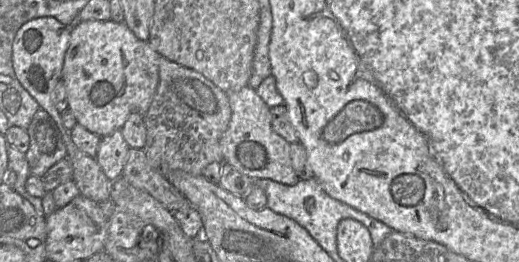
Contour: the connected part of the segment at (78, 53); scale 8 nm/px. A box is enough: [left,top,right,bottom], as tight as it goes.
[61,21,159,137]

